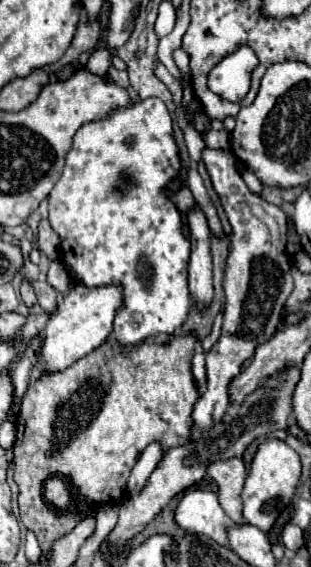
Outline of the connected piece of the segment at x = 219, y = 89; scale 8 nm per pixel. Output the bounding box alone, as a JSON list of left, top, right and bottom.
[209,47,259,101]

